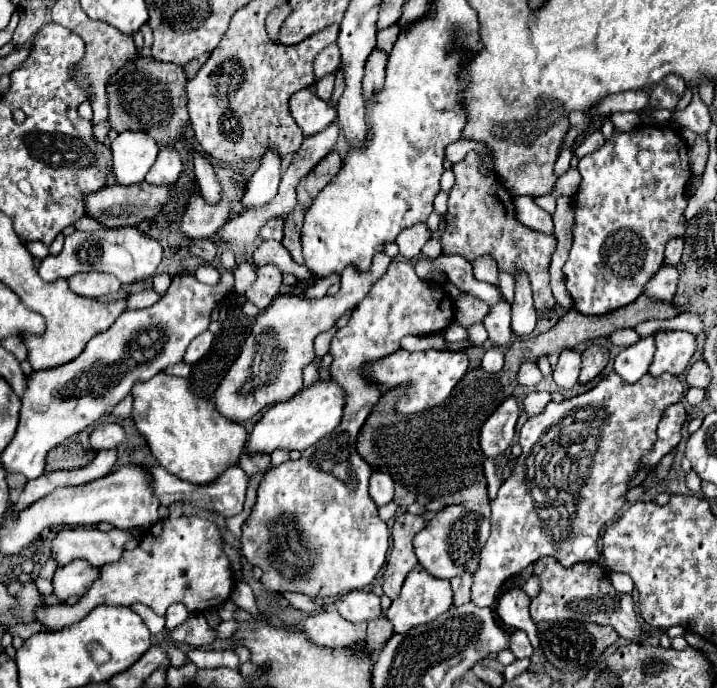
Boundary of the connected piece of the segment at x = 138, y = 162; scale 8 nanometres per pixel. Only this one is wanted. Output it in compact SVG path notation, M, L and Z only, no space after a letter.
M120 133L112 141L112 173L118 185L142 183L158 155L158 145L144 133Z

